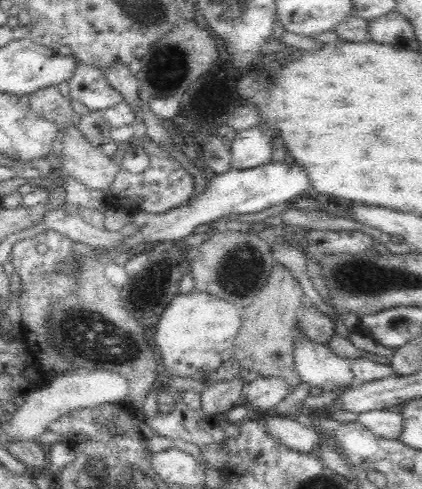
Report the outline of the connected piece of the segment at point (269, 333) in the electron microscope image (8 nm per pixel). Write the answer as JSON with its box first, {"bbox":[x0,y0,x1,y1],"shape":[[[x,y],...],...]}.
{"bbox":[231,265,304,392],"shape":[[[284,265],[274,267],[255,301],[240,309],[241,327],[231,356],[237,366],[246,368],[254,377],[280,377],[288,383],[292,392],[302,382],[295,369],[293,347],[295,327],[304,301],[300,283],[292,277],[292,273]]]}

